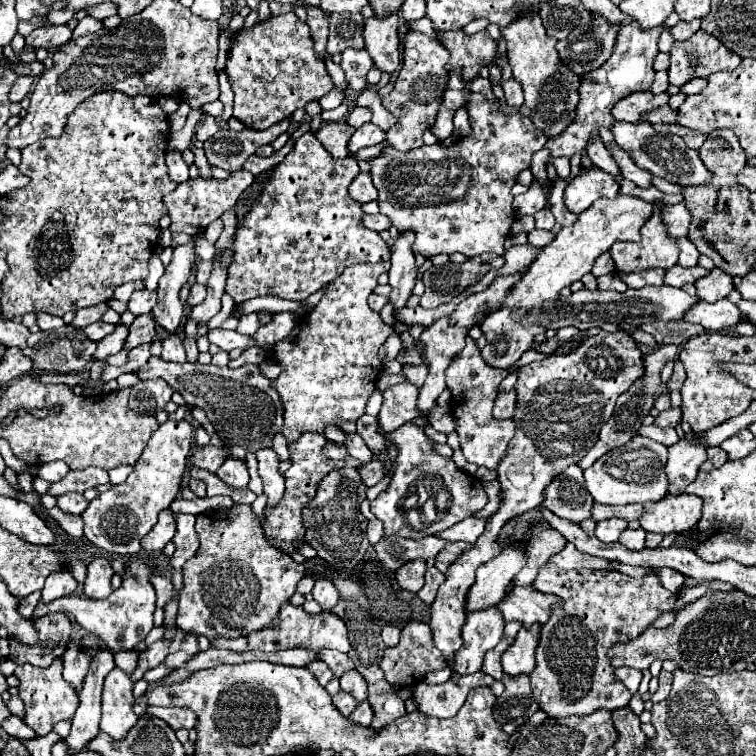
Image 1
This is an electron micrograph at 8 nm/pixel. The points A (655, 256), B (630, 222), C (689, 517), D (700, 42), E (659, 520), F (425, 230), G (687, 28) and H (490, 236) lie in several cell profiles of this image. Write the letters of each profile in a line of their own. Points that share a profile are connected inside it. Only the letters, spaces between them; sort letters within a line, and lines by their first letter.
A
B
C E
D
F H
G

